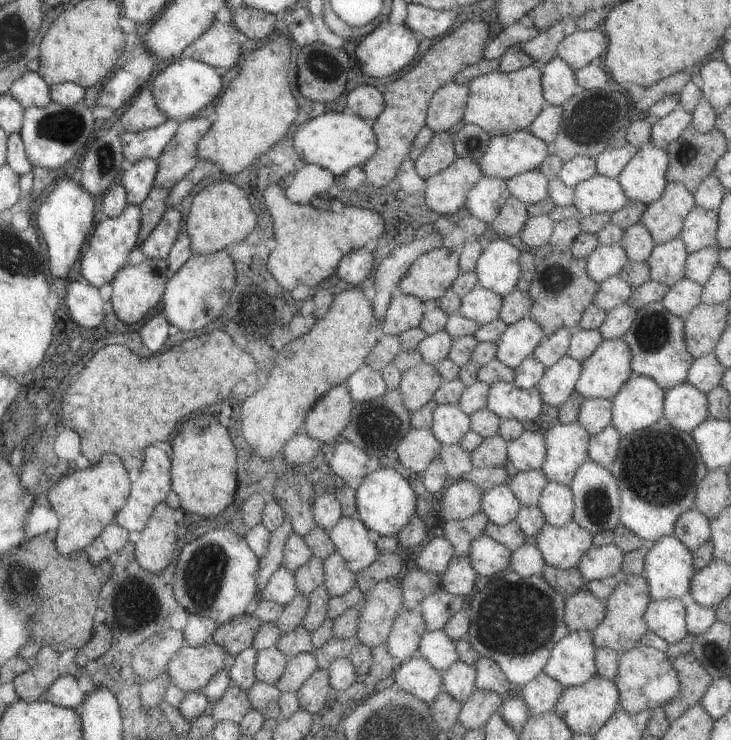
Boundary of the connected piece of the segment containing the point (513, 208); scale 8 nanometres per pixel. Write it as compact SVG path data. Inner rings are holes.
M509 195L497 216L486 225L487 231L495 236L515 236L526 223L528 212L526 204Z

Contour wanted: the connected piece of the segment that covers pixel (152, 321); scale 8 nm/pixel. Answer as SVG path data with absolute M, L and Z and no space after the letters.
M224 249L212 252L210 255L192 254L175 274L169 275L161 296L160 315L147 318L139 326L141 344L155 354L163 342L170 342L169 324L176 326L179 331L195 332L203 328L207 322L217 318L228 302L231 291L235 286L235 269L233 260L227 256Z

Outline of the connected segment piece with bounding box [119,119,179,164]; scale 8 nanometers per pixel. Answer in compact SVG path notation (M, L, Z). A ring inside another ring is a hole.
M165 119L153 128L139 132L123 131L119 136L123 160L133 164L142 158L156 159L173 138L179 122Z

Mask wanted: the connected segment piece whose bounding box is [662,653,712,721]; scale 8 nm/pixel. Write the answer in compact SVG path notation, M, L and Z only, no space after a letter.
M689 653L676 656L670 662L679 678L679 692L662 708L665 716L672 721L690 706L698 704L712 678Z

